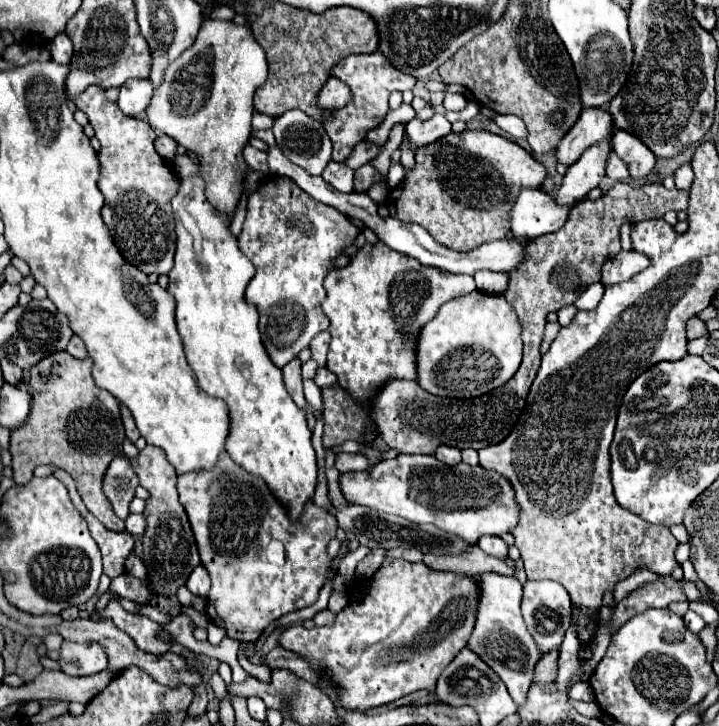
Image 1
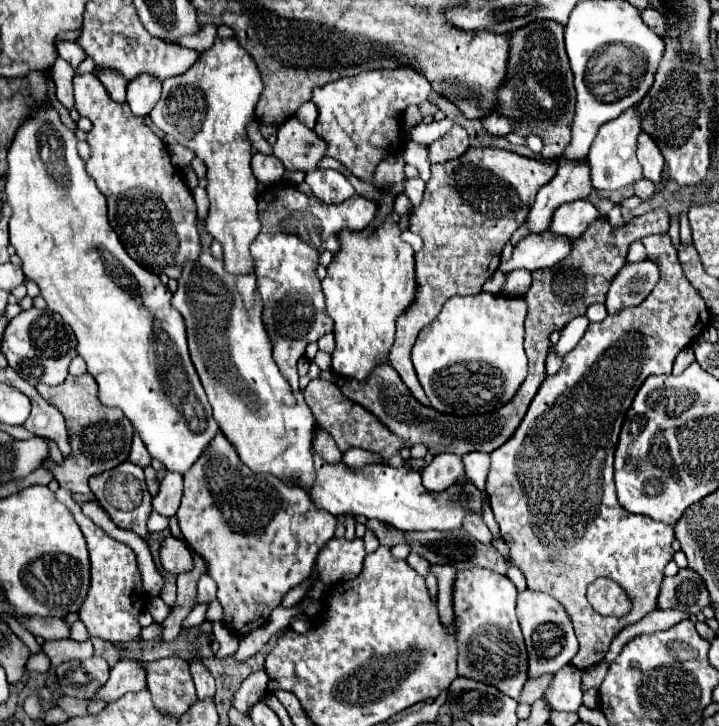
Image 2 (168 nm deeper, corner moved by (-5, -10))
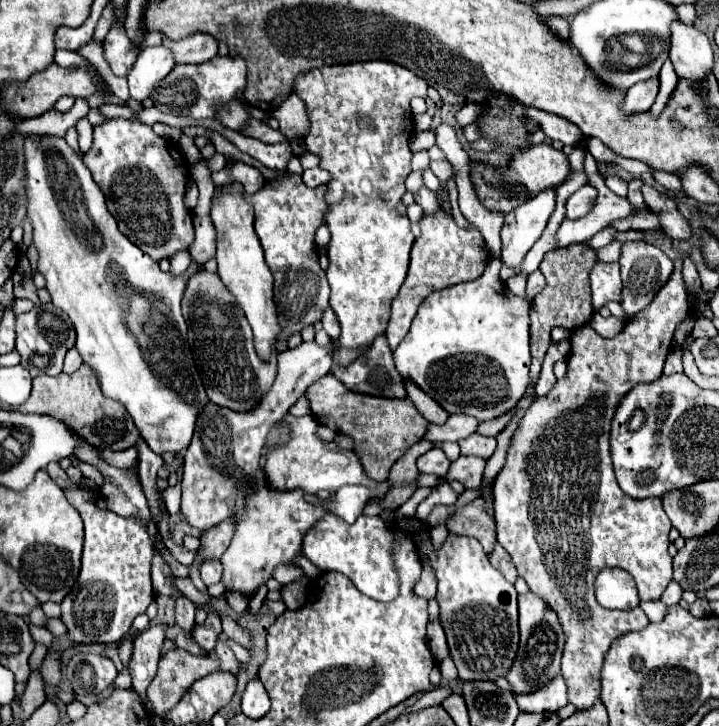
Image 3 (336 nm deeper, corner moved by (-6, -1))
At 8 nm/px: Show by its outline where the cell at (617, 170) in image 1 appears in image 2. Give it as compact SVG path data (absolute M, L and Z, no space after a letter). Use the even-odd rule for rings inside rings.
M638 179L638 181L634 181L634 193L638 195L638 197L642 197L642 199L650 199L652 195L654 195L654 185L648 181L648 179Z

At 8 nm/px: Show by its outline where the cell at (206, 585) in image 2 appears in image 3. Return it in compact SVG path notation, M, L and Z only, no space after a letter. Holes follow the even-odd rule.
M211 558L211 562L203 562L201 566L201 578L205 586L211 586L221 580L221 562L217 558Z

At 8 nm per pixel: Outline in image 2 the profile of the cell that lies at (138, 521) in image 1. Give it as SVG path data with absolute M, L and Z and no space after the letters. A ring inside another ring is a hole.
M152 511L147 523L148 531L150 533L160 532L168 528L168 525L169 517L162 516L159 513Z

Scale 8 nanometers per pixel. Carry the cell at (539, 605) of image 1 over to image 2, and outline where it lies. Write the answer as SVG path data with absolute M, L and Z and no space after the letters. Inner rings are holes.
M528 589L518 593L518 621L526 637L530 677L556 673L558 669L568 665L572 657L578 653L578 639L574 635L570 617L566 615L566 609L562 607L562 603L558 603L550 595L528 591Z

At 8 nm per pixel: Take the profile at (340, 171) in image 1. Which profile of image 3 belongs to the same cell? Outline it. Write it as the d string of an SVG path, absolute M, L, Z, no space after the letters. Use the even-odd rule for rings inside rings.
M319 166L315 168L309 168L303 172L303 182L309 186L309 188L317 188L321 184L327 184L331 180L331 174Z

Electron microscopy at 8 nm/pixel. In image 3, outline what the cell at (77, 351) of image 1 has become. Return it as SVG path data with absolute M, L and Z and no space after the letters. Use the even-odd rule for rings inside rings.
M71 348L69 352L67 352L67 356L65 356L65 364L63 364L63 372L65 374L73 374L79 366L83 364L83 360L81 360L81 354L75 350L75 348Z

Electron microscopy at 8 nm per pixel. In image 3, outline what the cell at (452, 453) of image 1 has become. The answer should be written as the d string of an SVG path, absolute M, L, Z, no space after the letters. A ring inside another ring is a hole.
M431 448L429 452L425 452L417 458L417 468L419 468L419 472L425 472L425 474L445 476L449 470L449 464L451 462L447 460L447 456L441 448Z

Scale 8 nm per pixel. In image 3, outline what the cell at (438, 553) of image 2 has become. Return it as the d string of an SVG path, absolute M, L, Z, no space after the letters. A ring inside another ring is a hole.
M495 546L495 550L493 550L493 554L491 554L491 564L497 568L497 570L501 570L503 572L503 576L513 584L515 580L517 580L517 570L515 570L515 566L513 566L513 562L511 562L511 558L509 558L509 554L505 552L505 548L503 546Z

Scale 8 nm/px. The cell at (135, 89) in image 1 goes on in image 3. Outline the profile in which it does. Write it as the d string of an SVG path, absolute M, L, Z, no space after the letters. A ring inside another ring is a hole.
M147 46L139 52L133 70L129 72L129 92L133 100L149 98L149 92L159 80L163 80L169 70L175 66L175 58L167 46Z

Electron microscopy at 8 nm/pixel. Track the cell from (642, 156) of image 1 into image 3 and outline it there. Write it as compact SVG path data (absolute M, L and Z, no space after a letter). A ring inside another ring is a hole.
M667 58L667 62L663 64L661 72L659 72L659 80L661 80L661 88L659 88L659 94L657 94L655 104L651 106L651 114L659 114L659 112L665 108L671 92L673 92L675 86L677 86L677 80L679 80L679 76L675 74L675 68L673 68L673 64L671 64L669 58Z

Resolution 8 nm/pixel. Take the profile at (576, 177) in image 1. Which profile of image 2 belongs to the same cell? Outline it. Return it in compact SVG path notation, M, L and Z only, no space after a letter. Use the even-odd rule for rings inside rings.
M628 109L618 119L612 119L604 123L590 147L588 161L590 161L590 177L592 187L598 191L612 191L622 189L626 185L632 185L636 179L642 177L642 167L636 159L636 137L640 133L640 119L634 109Z

